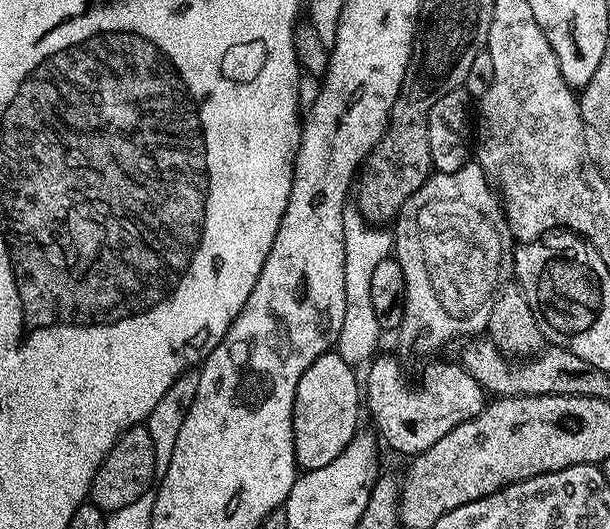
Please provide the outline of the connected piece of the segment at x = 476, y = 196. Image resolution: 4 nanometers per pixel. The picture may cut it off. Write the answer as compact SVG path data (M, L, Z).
M469 161L464 164L462 169L458 169L454 173L436 171L429 175L428 180L400 206L400 214L394 220L394 257L398 261L398 265L402 265L402 277L406 277L402 325L398 328L400 343L406 350L417 351L418 354L424 355L427 351L438 350L443 343L448 343L451 339L461 338L460 340L463 340L465 337L476 337L481 333L487 332L488 322L490 321L490 309L494 309L496 296L500 294L502 288L507 284L504 282L510 279L514 271L514 240L512 238L512 230L508 227L508 217L504 210L501 196L487 173L480 168L479 163Z

